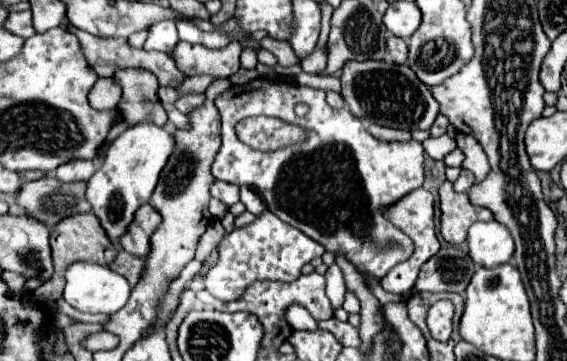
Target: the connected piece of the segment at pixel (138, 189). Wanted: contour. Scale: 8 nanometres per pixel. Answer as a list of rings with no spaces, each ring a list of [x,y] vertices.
[[[141,123],[125,129],[109,147],[103,165],[93,173],[87,183],[87,201],[93,207],[101,227],[105,229],[109,241],[119,243],[119,237],[127,233],[135,211],[145,205],[157,185],[159,173],[165,161],[173,153],[173,135],[163,127]]]

